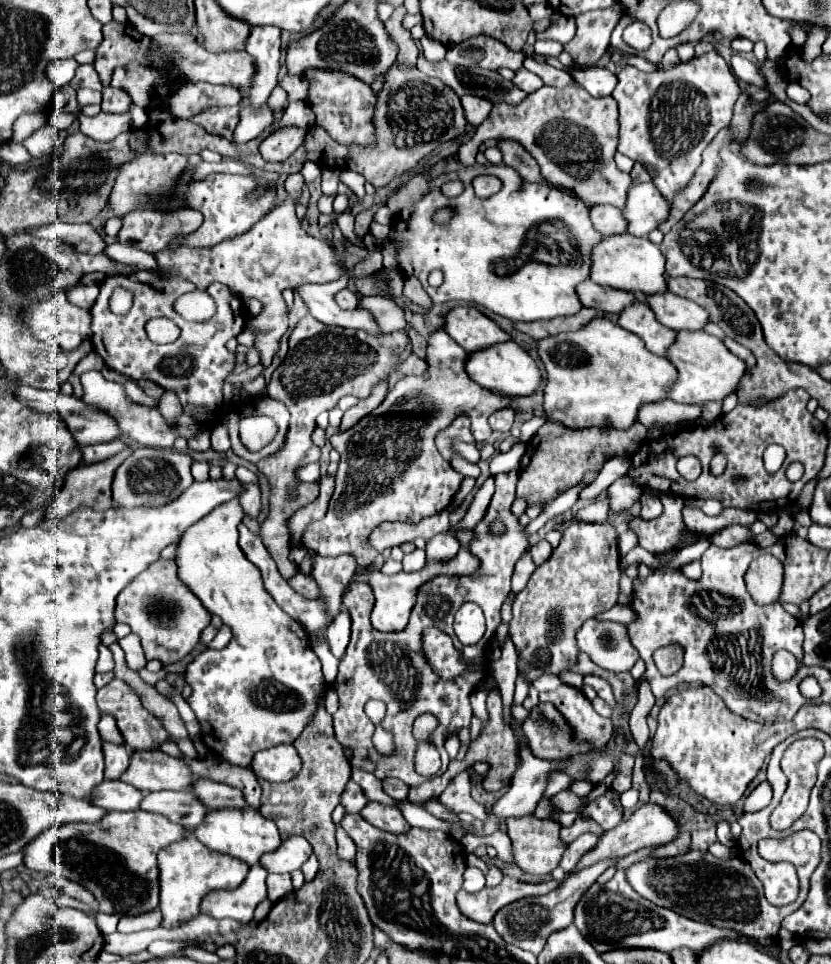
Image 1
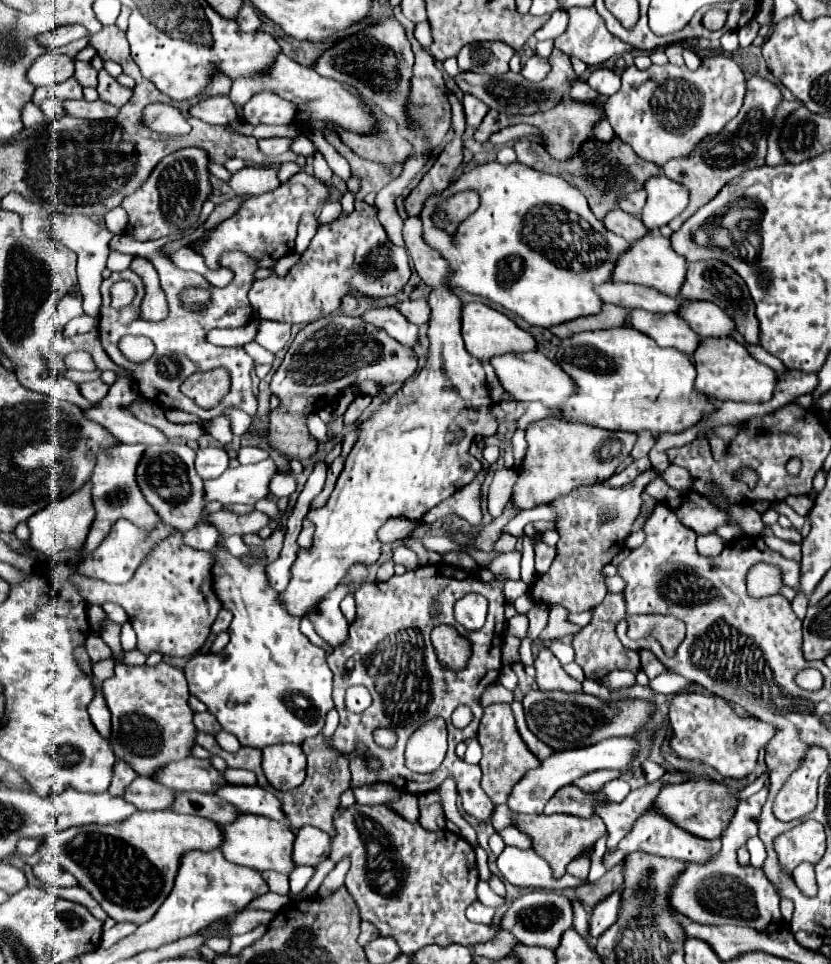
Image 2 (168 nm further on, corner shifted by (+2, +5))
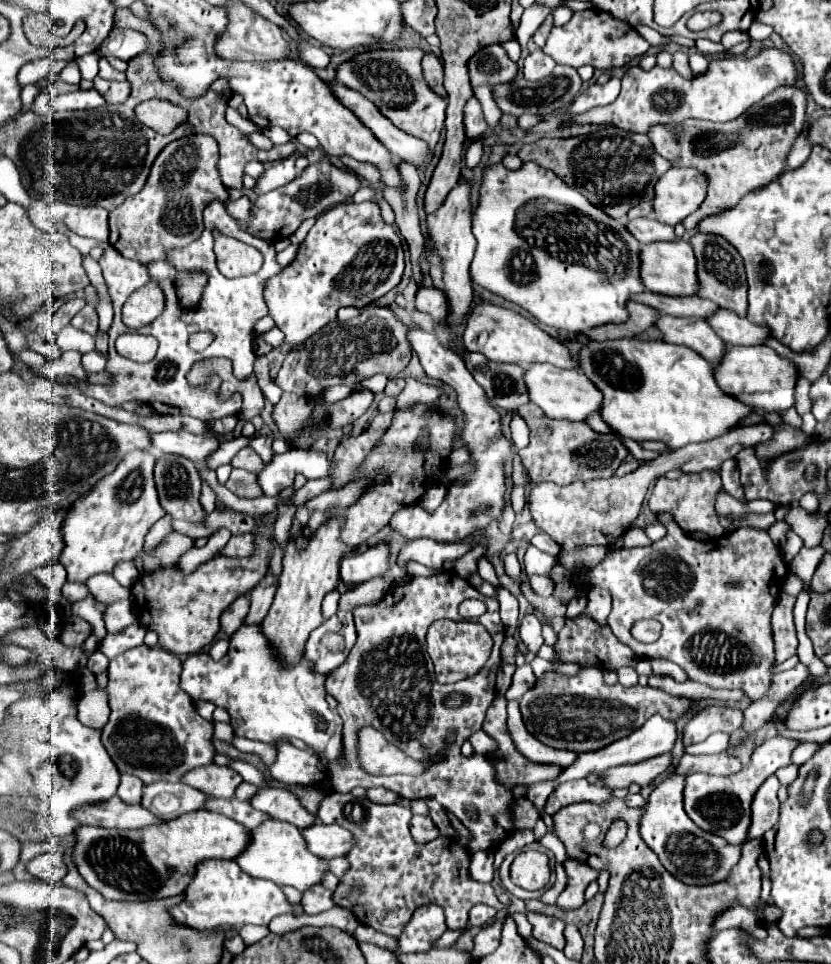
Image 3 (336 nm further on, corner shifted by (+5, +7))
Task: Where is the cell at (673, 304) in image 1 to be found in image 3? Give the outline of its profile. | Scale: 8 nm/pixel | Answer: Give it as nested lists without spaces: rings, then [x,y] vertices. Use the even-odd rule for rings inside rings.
[[[717,309],[717,315],[709,315],[709,325],[727,345],[761,345],[769,337],[765,325],[753,325],[751,321],[739,317],[735,311]]]

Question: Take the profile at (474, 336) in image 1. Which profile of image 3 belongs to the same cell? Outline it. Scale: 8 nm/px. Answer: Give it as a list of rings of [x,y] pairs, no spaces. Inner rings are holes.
[[[479,303],[471,309],[471,315],[467,319],[467,327],[463,333],[463,343],[467,351],[483,353],[487,359],[493,359],[499,363],[521,363],[521,365],[551,363],[563,369],[577,369],[577,361],[569,355],[563,343],[559,343],[557,339],[541,331],[527,317],[491,303]]]

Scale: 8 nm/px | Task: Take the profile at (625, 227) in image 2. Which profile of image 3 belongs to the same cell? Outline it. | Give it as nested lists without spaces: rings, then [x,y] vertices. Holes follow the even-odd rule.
[[[633,219],[633,221],[625,221],[625,227],[629,227],[629,231],[633,233],[633,237],[639,243],[651,243],[651,241],[673,241],[675,233],[671,225],[663,225],[657,223],[655,219]]]

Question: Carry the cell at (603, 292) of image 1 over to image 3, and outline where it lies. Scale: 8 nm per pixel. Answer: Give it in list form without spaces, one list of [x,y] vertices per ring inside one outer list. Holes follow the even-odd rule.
[[[643,291],[641,295],[633,295],[633,301],[649,305],[649,307],[657,309],[659,313],[669,313],[669,315],[677,315],[677,317],[695,317],[695,319],[705,319],[717,309],[717,305],[713,301],[701,299],[697,295],[669,297],[669,295],[657,295],[651,291]]]

